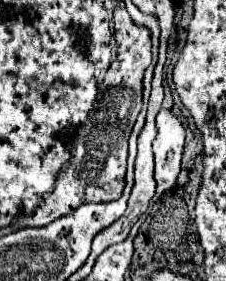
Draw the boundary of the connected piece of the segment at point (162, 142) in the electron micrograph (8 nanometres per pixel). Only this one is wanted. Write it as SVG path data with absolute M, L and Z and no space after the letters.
M166 108L158 112L156 126L158 126L158 136L154 140L156 190L170 190L180 174L180 160L186 132L180 118Z

